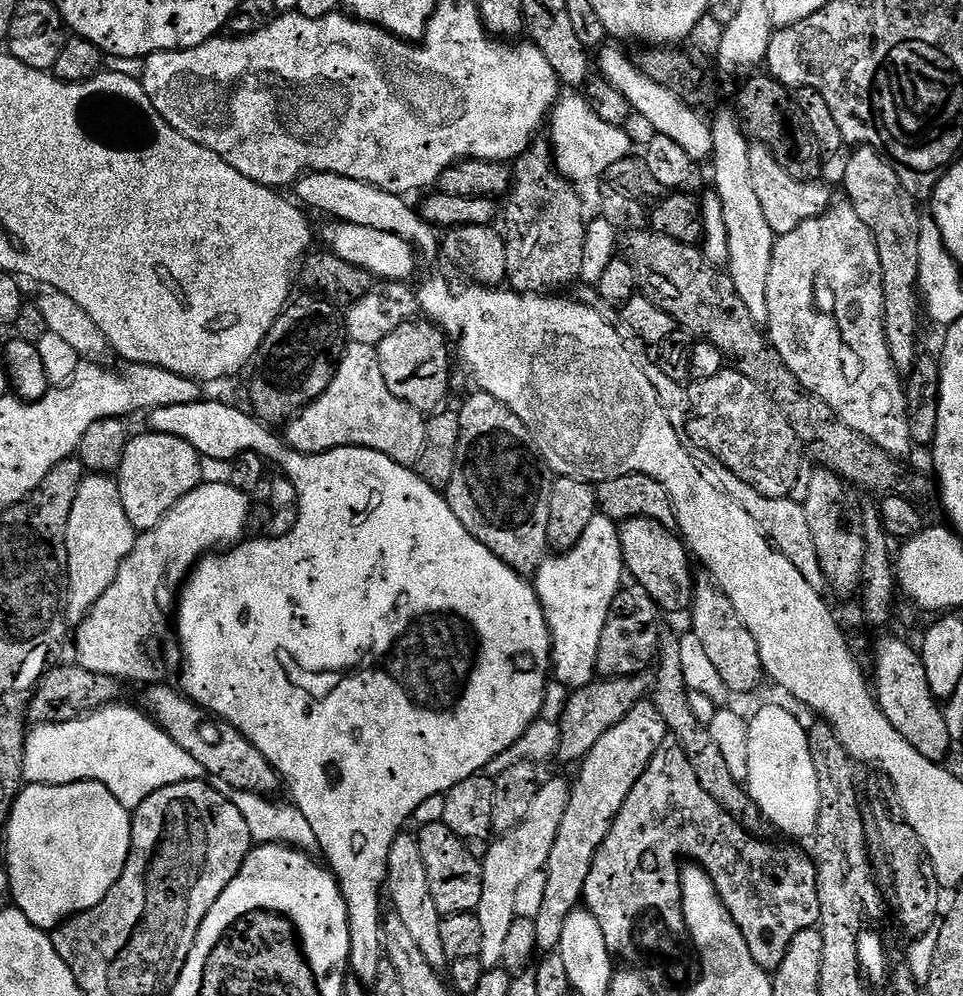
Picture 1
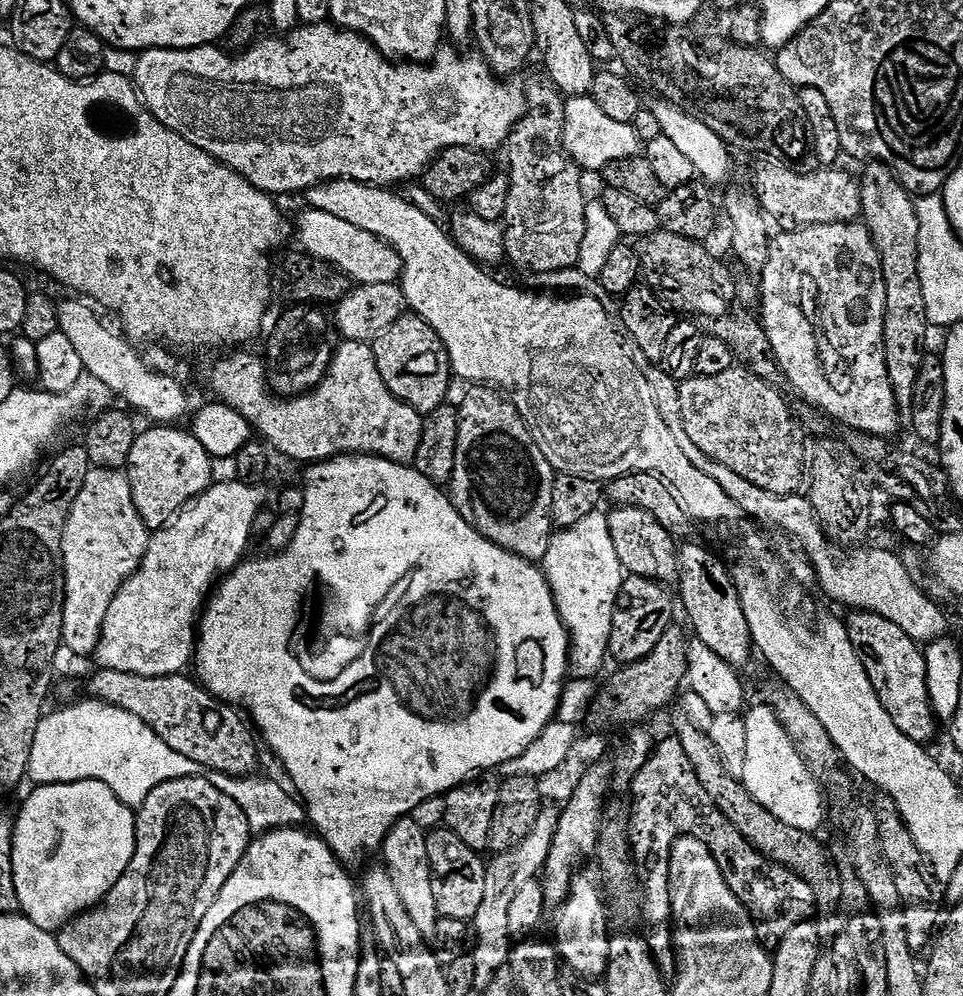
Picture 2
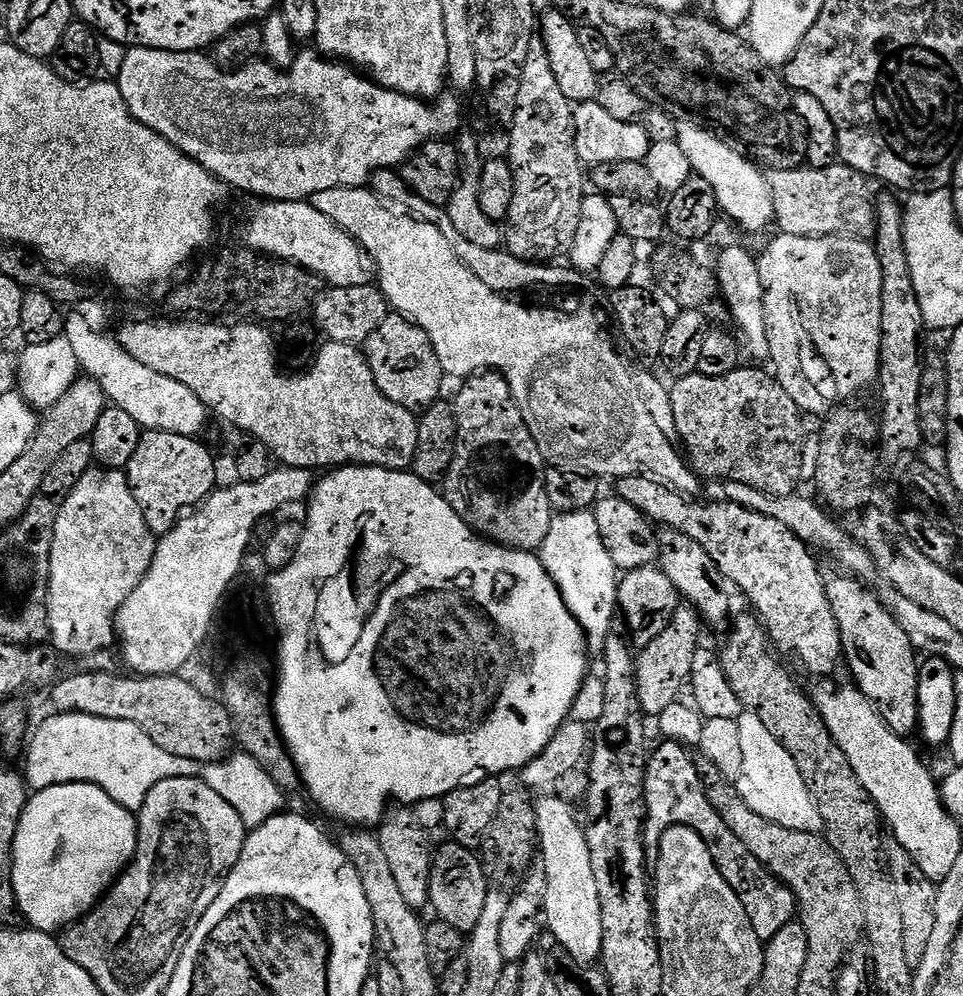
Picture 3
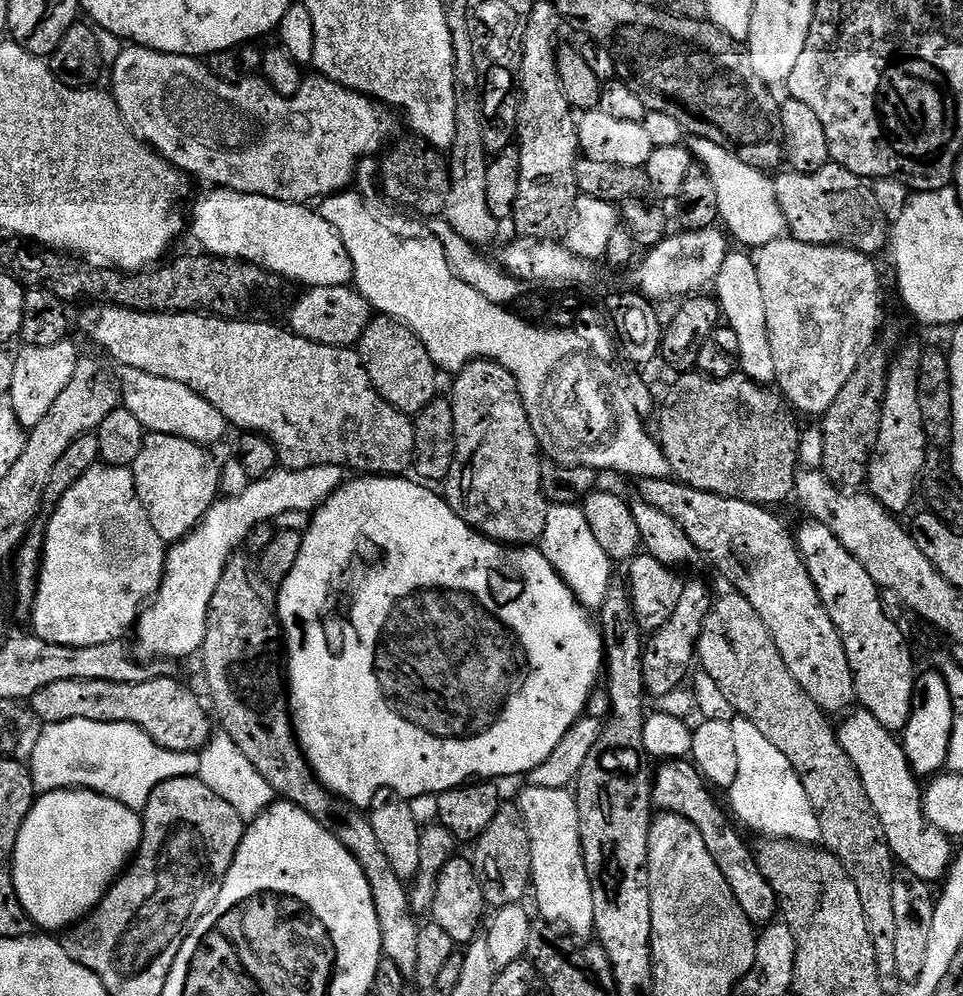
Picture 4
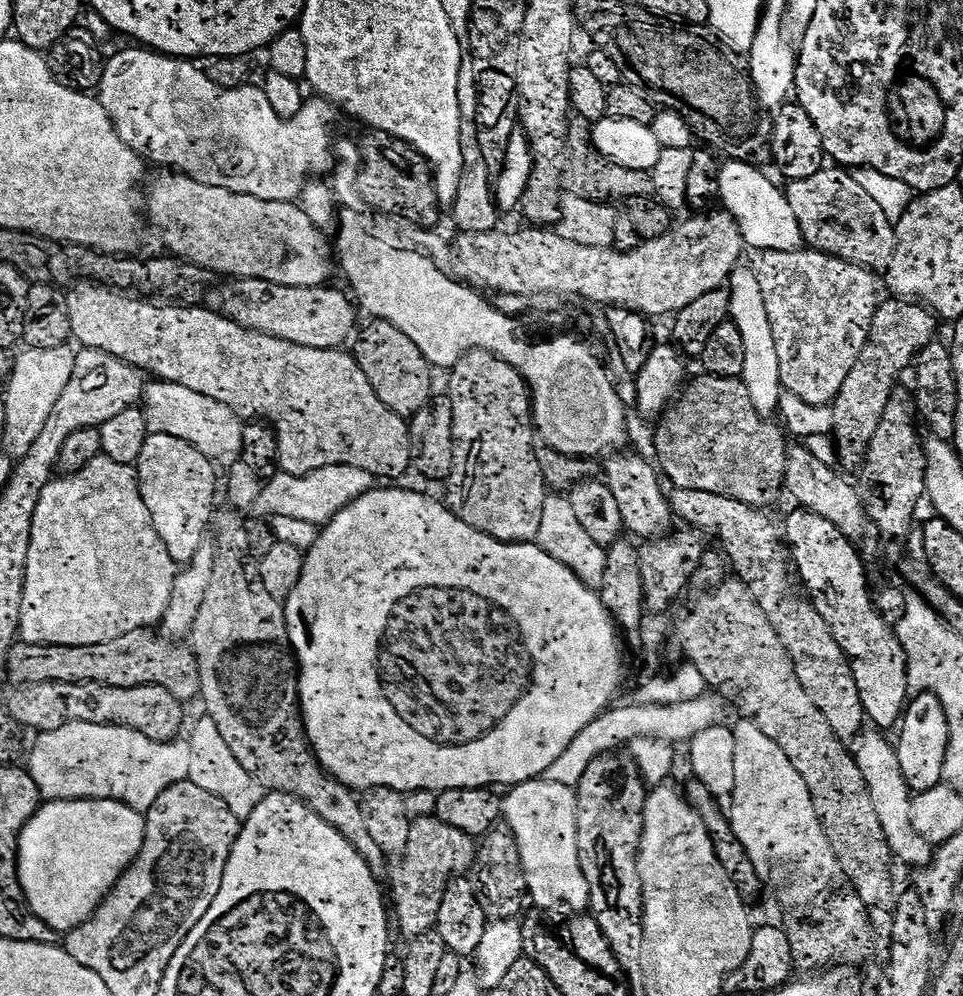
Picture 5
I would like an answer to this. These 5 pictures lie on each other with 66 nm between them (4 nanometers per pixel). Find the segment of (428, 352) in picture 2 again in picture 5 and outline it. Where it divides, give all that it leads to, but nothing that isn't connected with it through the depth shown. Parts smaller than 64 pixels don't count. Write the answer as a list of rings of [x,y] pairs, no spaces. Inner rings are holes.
[[[378,319],[368,323],[372,324],[365,326],[364,333],[362,328],[359,333],[360,341],[359,336],[355,341],[355,358],[366,378],[370,378],[370,386],[374,386],[378,398],[382,398],[382,402],[386,402],[386,406],[390,406],[394,414],[411,418],[415,412],[422,410],[422,406],[426,406],[426,402],[434,395],[434,369],[422,354],[422,350],[418,350],[418,346],[414,346],[414,342],[410,342],[410,338],[406,338],[406,334],[398,330],[398,326]]]

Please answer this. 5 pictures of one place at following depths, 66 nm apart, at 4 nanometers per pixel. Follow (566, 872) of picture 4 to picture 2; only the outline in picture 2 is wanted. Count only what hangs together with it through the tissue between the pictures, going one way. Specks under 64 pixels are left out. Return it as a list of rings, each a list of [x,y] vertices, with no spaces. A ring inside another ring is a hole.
[[[578,874],[572,883],[570,894],[561,908],[555,909],[556,940],[558,956],[565,965],[572,967],[571,971],[585,978],[603,977],[608,969],[608,916],[604,913],[606,900],[602,888],[595,879],[585,874]],[[560,943],[560,944],[559,944]]]

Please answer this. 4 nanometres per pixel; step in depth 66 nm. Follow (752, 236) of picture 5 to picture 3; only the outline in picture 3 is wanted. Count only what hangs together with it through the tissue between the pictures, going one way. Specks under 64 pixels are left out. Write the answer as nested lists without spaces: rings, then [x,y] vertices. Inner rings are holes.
[[[691,120],[677,123],[675,141],[686,153],[693,173],[710,182],[710,186],[714,186],[714,194],[725,217],[728,215],[734,223],[741,224],[748,232],[760,232],[767,224],[773,223],[768,182],[765,173],[753,161],[747,160],[745,156],[726,146],[726,142],[718,139],[713,132],[707,132],[702,126],[693,124]]]

